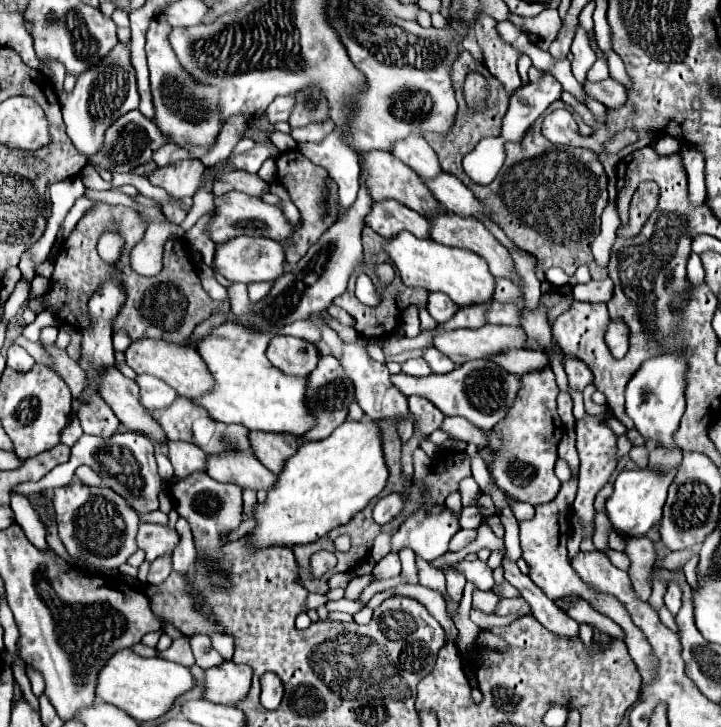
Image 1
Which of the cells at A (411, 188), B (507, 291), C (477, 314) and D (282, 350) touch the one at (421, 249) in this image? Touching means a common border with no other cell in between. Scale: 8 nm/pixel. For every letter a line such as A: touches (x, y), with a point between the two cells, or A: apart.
A: apart
B: touches (494, 289)
C: touches (473, 305)
D: apart

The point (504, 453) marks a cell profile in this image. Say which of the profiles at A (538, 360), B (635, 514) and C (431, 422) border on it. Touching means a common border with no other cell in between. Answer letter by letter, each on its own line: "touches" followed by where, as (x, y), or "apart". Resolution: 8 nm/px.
A: touches (535, 370)
B: apart
C: apart

